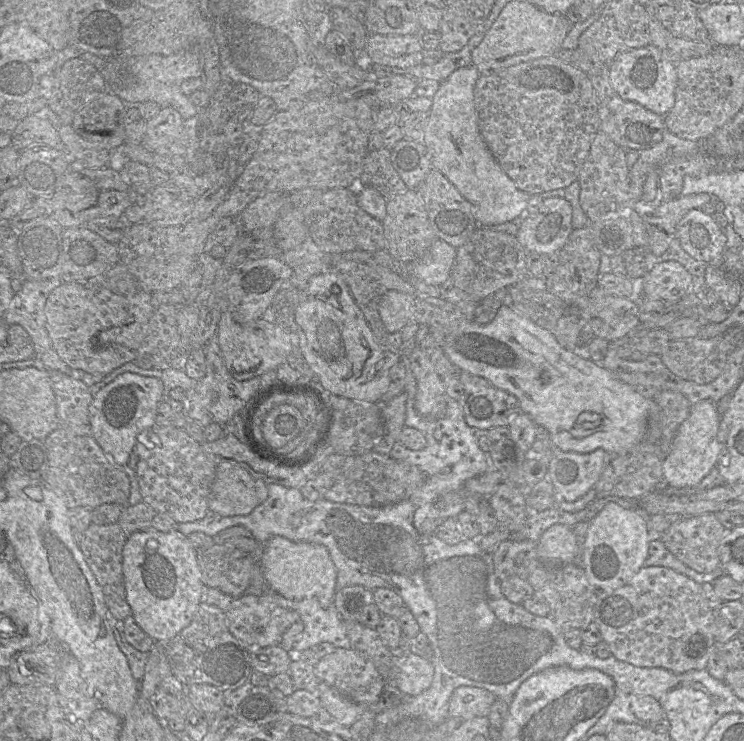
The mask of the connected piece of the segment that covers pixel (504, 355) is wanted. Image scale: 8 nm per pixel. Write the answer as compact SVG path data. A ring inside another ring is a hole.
M501 306L488 324L467 320L458 326L445 336L443 350L460 370L485 378L495 387L516 396L522 413L527 414L536 425L544 426L550 432L553 444L562 451L590 453L600 448L612 456L623 455L646 436L652 399L640 395L601 364L563 348L552 332L509 306Z

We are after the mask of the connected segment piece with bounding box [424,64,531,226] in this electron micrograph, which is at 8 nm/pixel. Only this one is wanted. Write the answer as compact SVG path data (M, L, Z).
M470 64L454 71L441 84L432 98L424 131L424 144L430 151L432 168L442 172L472 204L472 213L480 226L492 226L522 218L530 194L517 188L503 171L479 128L474 88L480 73Z

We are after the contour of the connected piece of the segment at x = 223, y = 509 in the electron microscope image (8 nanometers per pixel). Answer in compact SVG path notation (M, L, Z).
M223 462L216 466L215 478L209 495L209 510L221 516L246 515L264 502L267 497L268 487L263 479L253 477L237 464Z

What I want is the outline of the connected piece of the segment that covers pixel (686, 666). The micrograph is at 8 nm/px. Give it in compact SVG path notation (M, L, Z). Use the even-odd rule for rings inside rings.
M642 566L625 586L611 593L600 591L595 622L603 641L618 660L637 667L664 668L674 674L706 669L716 644L713 608L709 606L702 585L663 566Z

